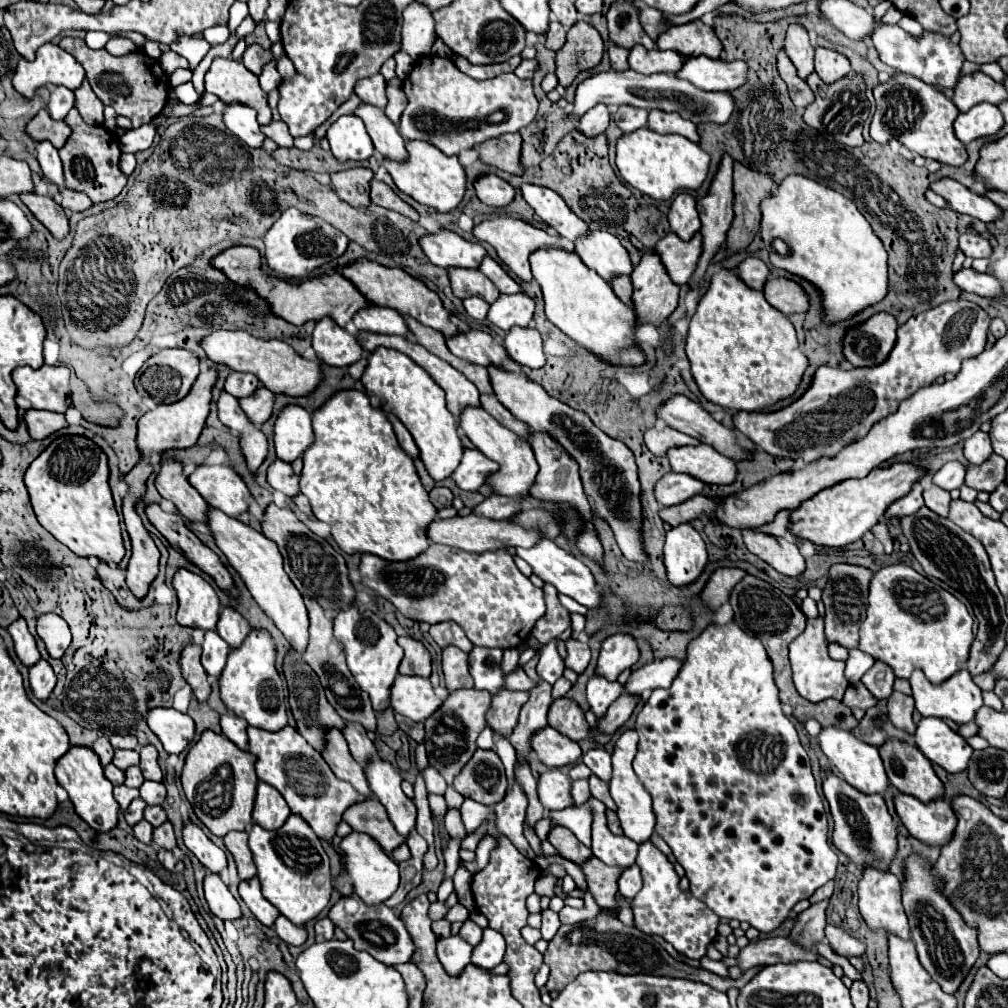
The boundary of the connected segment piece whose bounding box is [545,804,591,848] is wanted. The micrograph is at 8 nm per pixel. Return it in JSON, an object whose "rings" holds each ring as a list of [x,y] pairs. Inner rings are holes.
{"rings":[[[589,804],[583,806],[575,806],[575,808],[567,808],[567,810],[549,810],[545,816],[553,822],[553,824],[561,824],[567,826],[569,830],[573,830],[573,834],[587,846],[591,848],[589,842],[589,830],[591,830],[591,812],[587,810]]]}

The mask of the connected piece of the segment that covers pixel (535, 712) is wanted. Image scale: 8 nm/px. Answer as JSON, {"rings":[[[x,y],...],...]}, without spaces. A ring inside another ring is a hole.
{"rings":[[[539,682],[533,690],[529,700],[525,702],[525,706],[521,708],[521,716],[519,716],[519,724],[515,726],[513,734],[509,736],[511,744],[517,750],[517,756],[527,758],[531,746],[529,746],[529,736],[533,732],[537,732],[539,728],[547,726],[547,710],[549,704],[553,702],[551,698],[551,684],[549,682]]]}

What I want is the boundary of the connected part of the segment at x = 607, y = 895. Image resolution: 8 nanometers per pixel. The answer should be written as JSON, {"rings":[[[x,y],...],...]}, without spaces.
{"rings":[[[589,858],[583,864],[577,864],[587,880],[587,888],[593,894],[595,902],[601,908],[615,908],[615,894],[617,894],[617,878],[623,872],[621,868],[607,866],[599,858]]]}

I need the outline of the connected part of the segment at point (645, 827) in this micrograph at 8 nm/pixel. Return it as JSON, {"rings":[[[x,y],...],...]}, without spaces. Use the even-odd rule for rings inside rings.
{"rings":[[[625,730],[613,748],[613,776],[609,780],[609,788],[611,788],[611,798],[617,804],[617,816],[621,822],[621,828],[625,832],[625,836],[629,836],[631,840],[635,840],[637,844],[645,842],[651,838],[653,834],[653,826],[655,826],[655,814],[651,808],[651,796],[649,792],[641,786],[641,782],[637,780],[631,762],[635,758],[637,752],[637,732],[635,730]]]}

